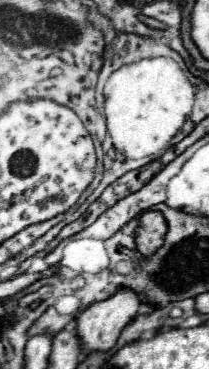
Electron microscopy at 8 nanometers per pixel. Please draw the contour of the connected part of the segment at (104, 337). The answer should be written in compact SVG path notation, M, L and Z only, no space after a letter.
M118 289L114 297L94 303L76 317L76 333L86 353L110 351L120 331L136 317L140 299L130 289Z

